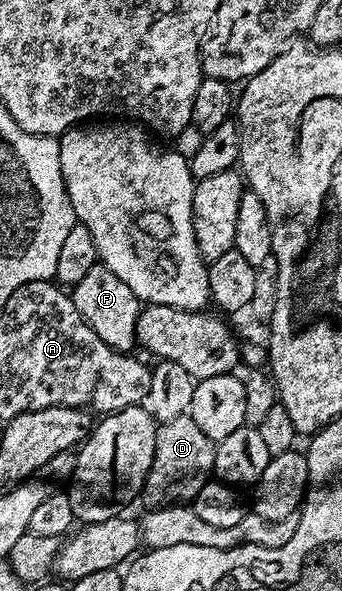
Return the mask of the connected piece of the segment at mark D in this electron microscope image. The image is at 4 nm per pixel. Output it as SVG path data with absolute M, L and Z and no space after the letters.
M191 414L179 415L174 421L161 423L156 428L156 448L154 461L144 478L143 499L148 501L147 506L159 509L171 504L184 491L184 486L195 475L203 471L211 472L216 461L216 443L210 438L199 423L192 420Z

